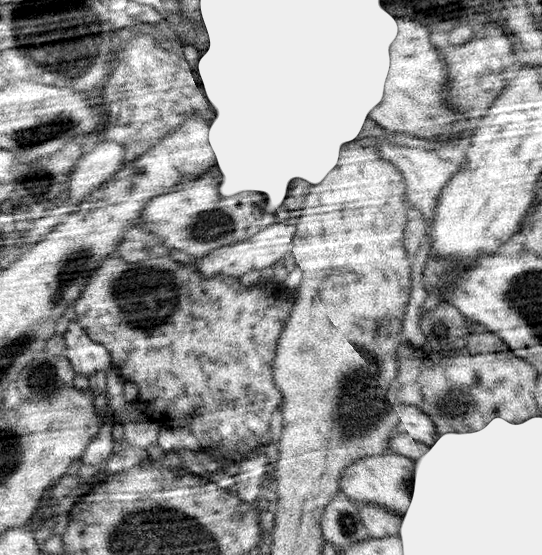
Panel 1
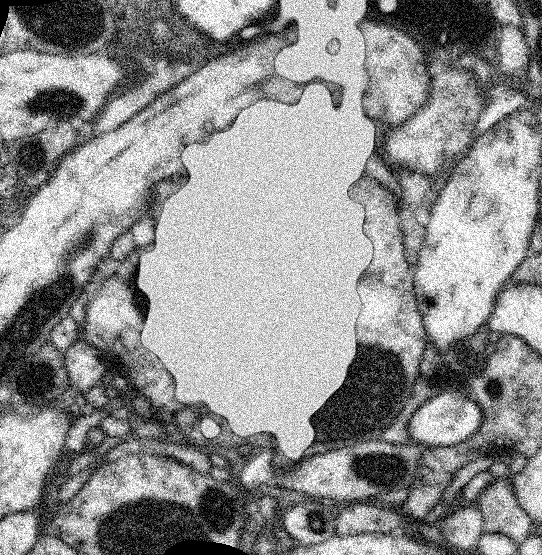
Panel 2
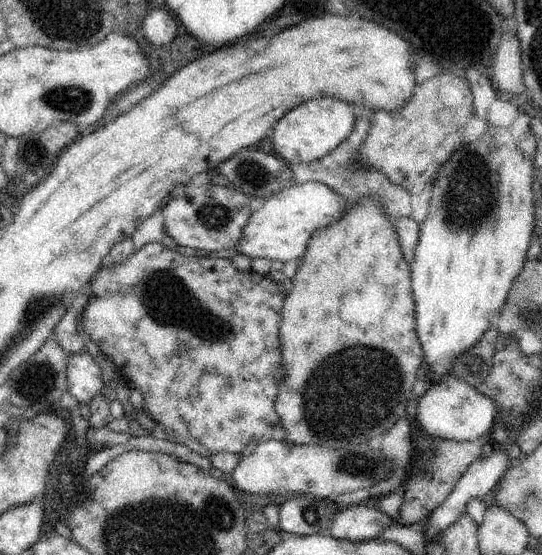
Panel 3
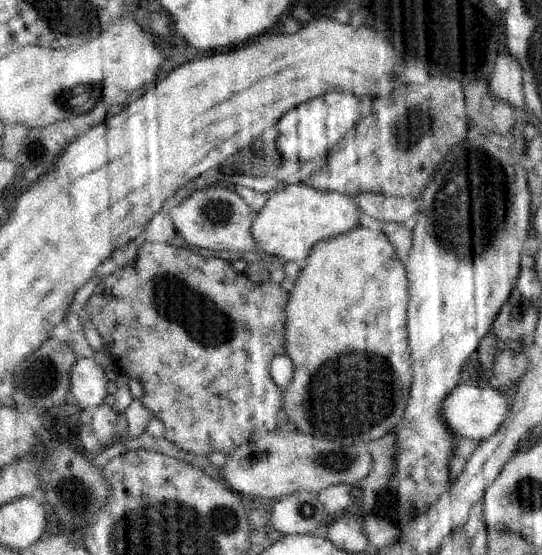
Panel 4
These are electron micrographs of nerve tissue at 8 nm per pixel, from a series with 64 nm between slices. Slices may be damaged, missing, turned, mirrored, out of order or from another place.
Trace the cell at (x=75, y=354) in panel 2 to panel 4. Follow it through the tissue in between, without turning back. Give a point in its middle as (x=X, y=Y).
(x=88, y=383)

